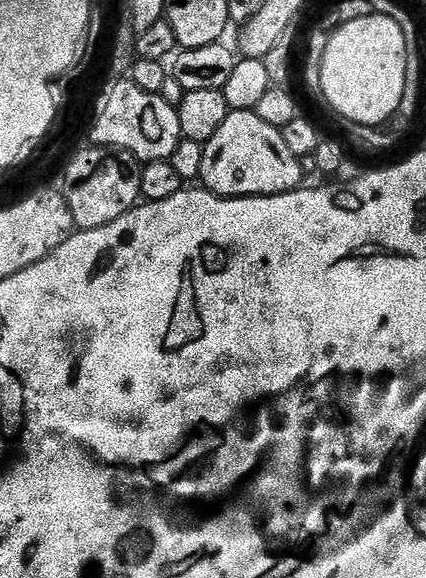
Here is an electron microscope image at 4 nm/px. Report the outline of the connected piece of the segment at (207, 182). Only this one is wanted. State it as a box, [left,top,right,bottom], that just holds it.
[199,110,305,198]

